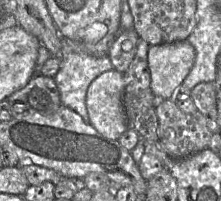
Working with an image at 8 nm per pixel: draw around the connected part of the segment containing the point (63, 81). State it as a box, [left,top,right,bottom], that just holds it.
[54,47,113,123]

